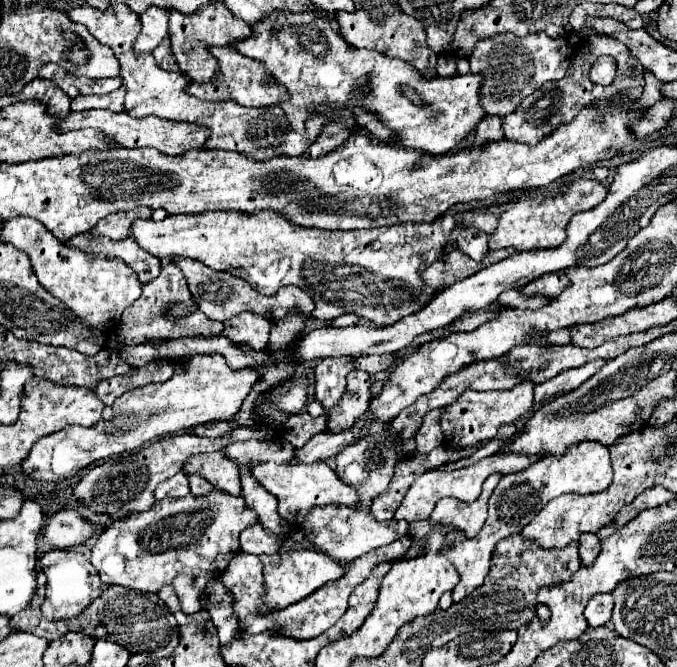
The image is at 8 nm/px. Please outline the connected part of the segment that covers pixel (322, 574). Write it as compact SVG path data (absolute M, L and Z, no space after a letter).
M290 550L284 554L260 556L260 560L264 564L264 586L266 586L266 596L264 596L266 606L262 610L264 614L268 614L270 610L282 610L294 602L300 602L308 594L316 592L318 588L346 574L344 566L340 566L334 558L328 558L324 552L318 552L318 550Z

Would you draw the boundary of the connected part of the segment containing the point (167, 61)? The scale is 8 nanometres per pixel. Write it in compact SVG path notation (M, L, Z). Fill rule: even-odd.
M166 38L160 46L156 46L156 50L152 52L158 66L162 69L172 72L181 72L178 63L172 54L172 48L170 48L170 38Z

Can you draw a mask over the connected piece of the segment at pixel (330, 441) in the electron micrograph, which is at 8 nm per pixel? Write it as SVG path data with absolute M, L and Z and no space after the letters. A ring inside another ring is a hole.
M354 430L346 432L320 432L312 436L304 448L294 452L292 462L304 462L304 464L314 464L314 462L324 462L332 456L336 456L344 446L354 442Z

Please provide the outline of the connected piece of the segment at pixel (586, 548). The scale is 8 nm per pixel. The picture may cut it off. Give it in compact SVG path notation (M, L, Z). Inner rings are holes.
M580 534L580 558L582 564L592 564L598 556L598 536L596 534Z

